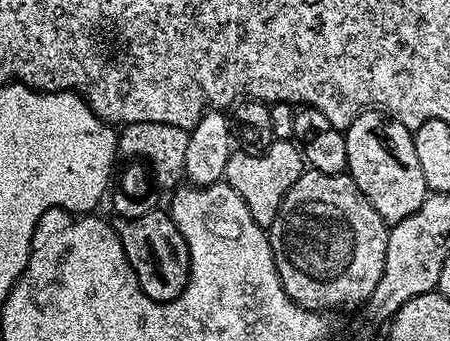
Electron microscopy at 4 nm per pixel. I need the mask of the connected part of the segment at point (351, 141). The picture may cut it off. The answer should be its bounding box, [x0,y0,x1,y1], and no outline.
[344,109,430,223]

